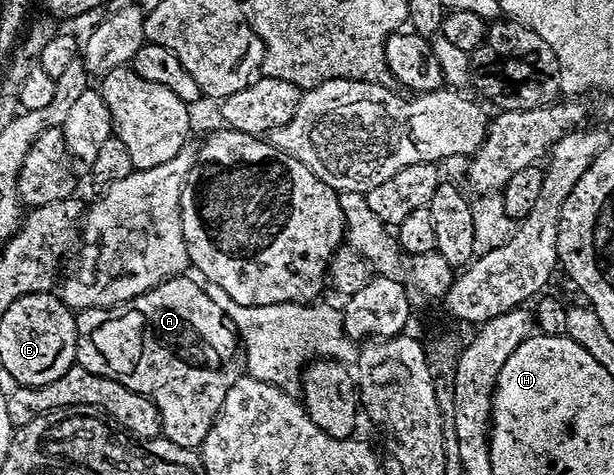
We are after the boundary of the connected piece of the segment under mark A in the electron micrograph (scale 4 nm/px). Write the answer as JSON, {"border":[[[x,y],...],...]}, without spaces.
{"border":[[[186,274],[173,276],[126,304],[116,304],[113,308],[84,308],[76,315],[75,325],[79,335],[75,358],[79,366],[148,396],[157,406],[161,432],[166,439],[192,450],[202,445],[205,434],[219,415],[229,386],[233,386],[241,374],[237,333],[227,315],[213,298],[209,298],[209,294],[205,294],[205,290],[189,282]]]}

